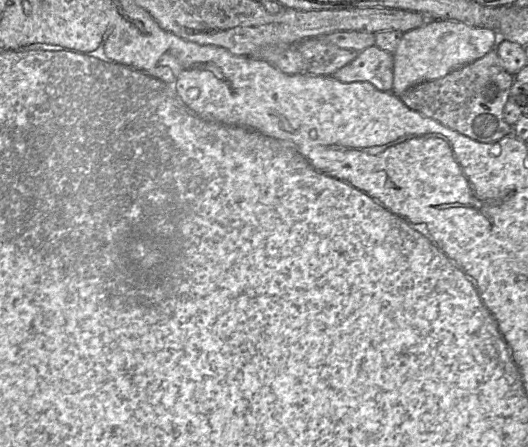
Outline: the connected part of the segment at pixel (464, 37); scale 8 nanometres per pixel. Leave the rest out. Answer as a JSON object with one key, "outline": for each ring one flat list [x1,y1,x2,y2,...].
{"outline":[[434,20,421,27,409,30,393,53,394,95,402,95,410,88,448,75,484,57,497,46,497,34,487,28,467,25,460,21]]}

